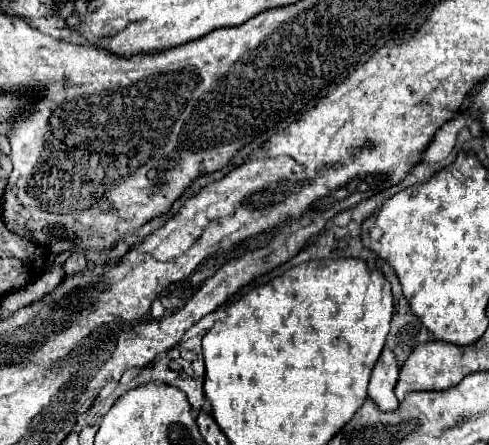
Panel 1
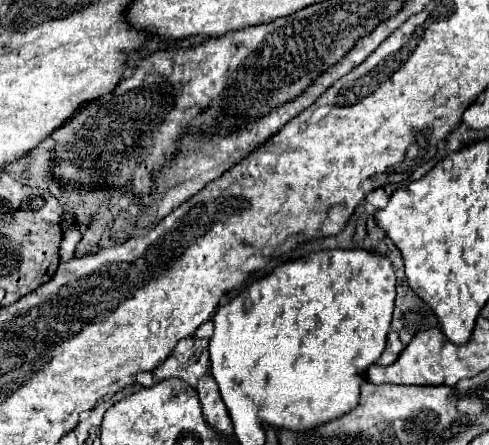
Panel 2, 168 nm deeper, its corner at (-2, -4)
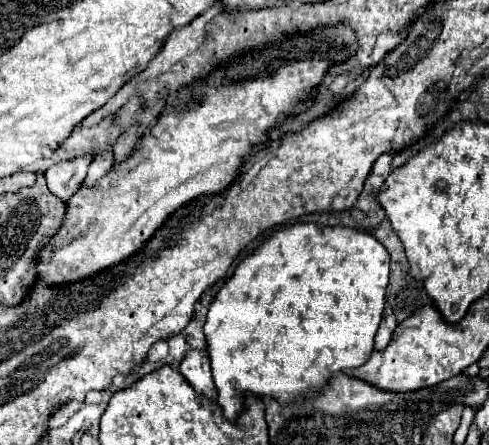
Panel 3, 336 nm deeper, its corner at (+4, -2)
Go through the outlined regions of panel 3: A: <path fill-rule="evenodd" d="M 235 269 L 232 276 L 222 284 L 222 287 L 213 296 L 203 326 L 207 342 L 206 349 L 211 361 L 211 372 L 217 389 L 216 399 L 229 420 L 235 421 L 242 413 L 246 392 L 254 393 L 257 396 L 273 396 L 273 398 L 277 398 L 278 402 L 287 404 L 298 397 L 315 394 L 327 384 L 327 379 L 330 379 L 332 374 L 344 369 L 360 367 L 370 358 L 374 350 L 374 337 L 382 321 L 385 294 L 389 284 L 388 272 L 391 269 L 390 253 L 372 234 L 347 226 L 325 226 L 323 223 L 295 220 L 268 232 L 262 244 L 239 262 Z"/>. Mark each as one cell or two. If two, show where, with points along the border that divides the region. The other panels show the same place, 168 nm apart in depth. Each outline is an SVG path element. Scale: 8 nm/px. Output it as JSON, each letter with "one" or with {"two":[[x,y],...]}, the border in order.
{"A":"one"}

